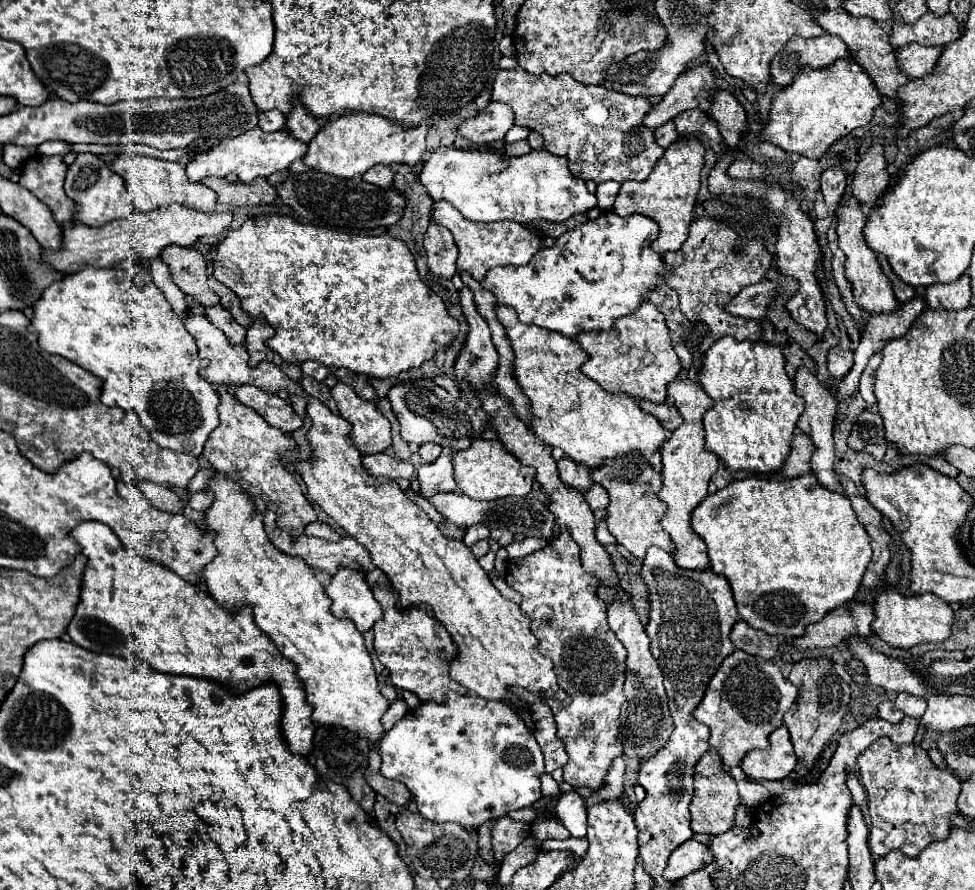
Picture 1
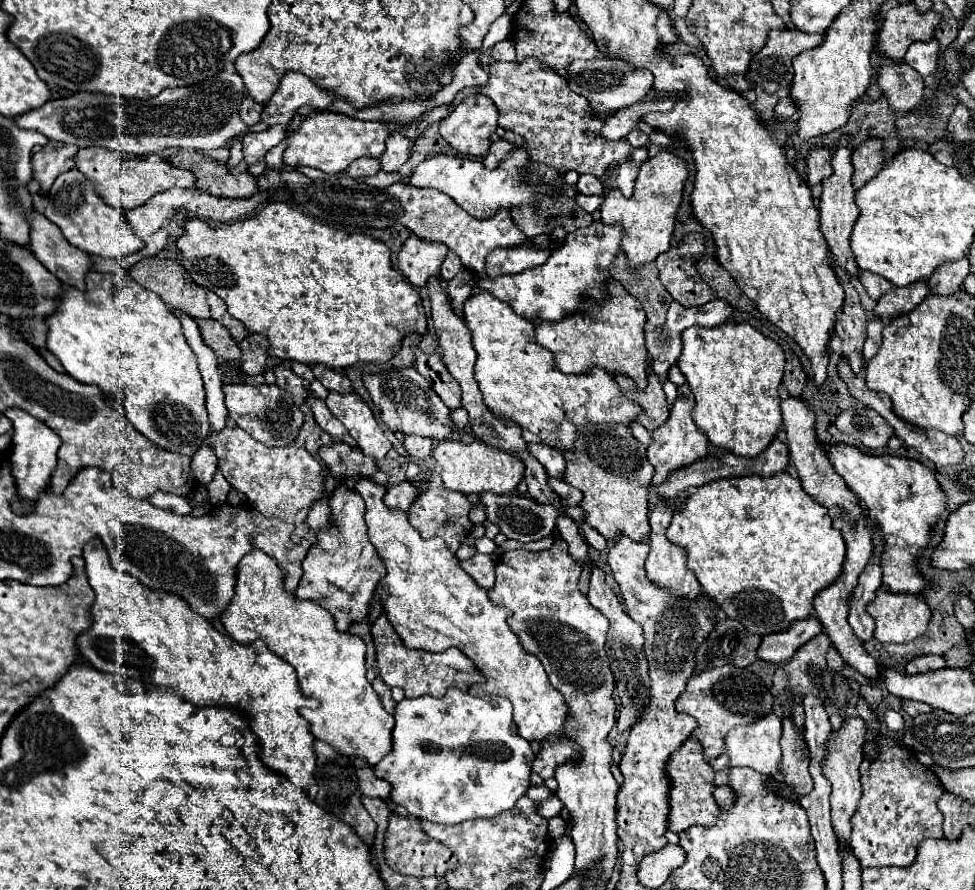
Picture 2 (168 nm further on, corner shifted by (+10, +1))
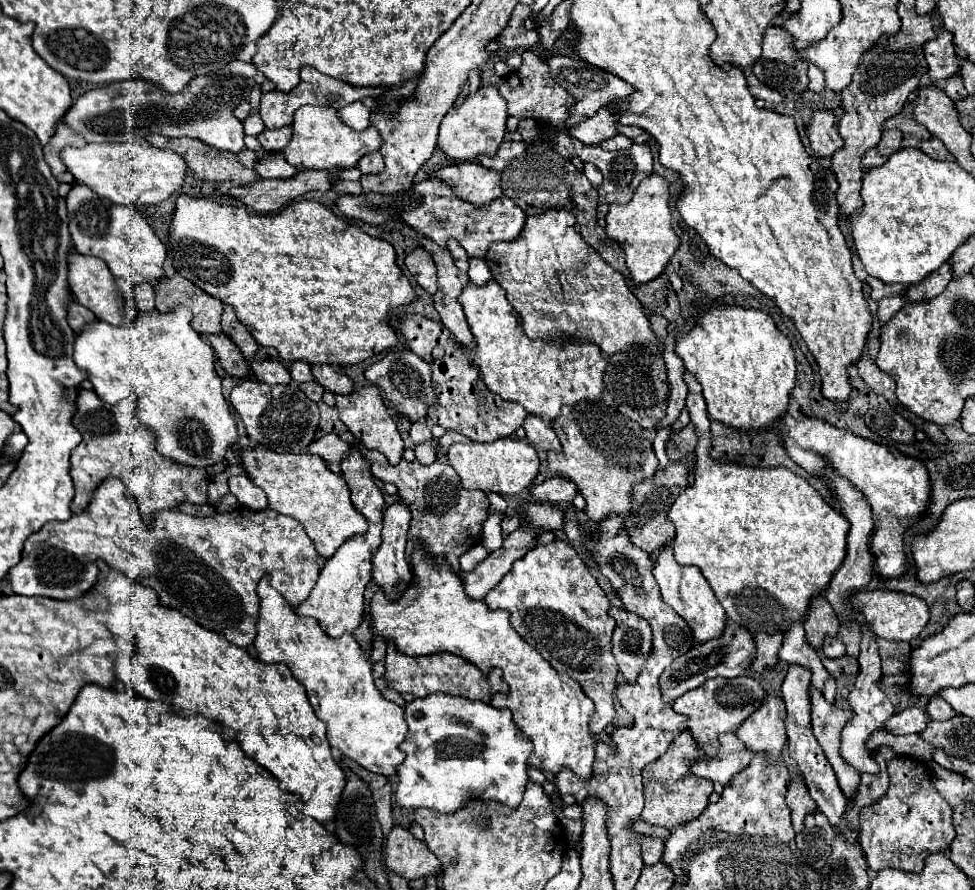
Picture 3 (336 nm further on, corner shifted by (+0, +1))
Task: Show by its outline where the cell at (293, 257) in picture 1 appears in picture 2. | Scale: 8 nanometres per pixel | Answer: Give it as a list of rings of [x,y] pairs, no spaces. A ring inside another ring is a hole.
[[[271,203],[265,209],[261,209],[257,215],[233,221],[231,225],[217,225],[217,229],[207,225],[207,221],[191,219],[191,221],[185,223],[185,233],[177,239],[177,249],[181,251],[181,263],[185,265],[185,269],[189,271],[191,279],[197,285],[217,293],[227,303],[229,313],[235,319],[239,319],[251,333],[263,333],[269,339],[267,353],[271,357],[287,359],[287,361],[299,361],[299,363],[307,363],[307,365],[321,363],[321,365],[331,367],[331,369],[345,369],[345,367],[351,367],[355,363],[387,363],[401,349],[401,343],[409,333],[417,333],[417,335],[427,333],[427,319],[425,319],[425,311],[423,311],[423,305],[421,305],[421,297],[403,279],[403,275],[393,269],[391,251],[383,241],[377,241],[377,239],[373,239],[369,235],[361,235],[361,233],[349,235],[345,231],[321,225],[321,223],[301,215],[299,211],[289,209],[285,203]]]

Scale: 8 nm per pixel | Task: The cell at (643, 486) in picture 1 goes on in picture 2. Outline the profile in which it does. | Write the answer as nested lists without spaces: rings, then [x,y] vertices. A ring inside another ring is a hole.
[[[585,425],[577,431],[577,441],[571,451],[563,453],[567,459],[565,469],[565,481],[569,481],[573,487],[579,487],[583,491],[581,507],[585,509],[587,523],[595,527],[607,541],[617,541],[617,537],[623,533],[631,537],[633,541],[643,541],[643,537],[649,535],[649,487],[651,479],[655,475],[653,465],[647,461],[645,447],[631,435],[631,431],[623,425]]]

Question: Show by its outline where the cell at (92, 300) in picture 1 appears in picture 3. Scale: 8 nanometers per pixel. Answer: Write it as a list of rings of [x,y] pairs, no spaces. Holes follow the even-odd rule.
[[[177,307],[173,313],[139,313],[127,327],[113,327],[105,321],[87,325],[87,329],[75,337],[73,359],[77,367],[89,373],[95,393],[109,405],[135,395],[139,419],[153,427],[157,433],[157,451],[173,461],[191,467],[213,467],[225,461],[225,453],[239,441],[237,421],[233,419],[229,405],[221,393],[221,377],[215,373],[215,355],[209,343],[191,327],[191,311]]]

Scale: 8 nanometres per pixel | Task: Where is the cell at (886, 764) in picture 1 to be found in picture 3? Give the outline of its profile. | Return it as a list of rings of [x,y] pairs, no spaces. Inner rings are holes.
[[[893,757],[887,761],[887,771],[891,779],[889,791],[879,799],[879,803],[861,811],[859,843],[873,871],[893,867],[909,873],[921,873],[925,857],[947,849],[955,837],[951,807],[939,793],[935,793],[929,767],[925,763],[917,763],[911,757]]]

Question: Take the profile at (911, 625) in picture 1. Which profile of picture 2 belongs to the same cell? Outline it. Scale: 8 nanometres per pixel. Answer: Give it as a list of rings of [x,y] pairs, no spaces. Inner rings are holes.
[[[885,589],[877,591],[877,597],[867,605],[867,611],[875,619],[875,639],[881,643],[909,643],[921,637],[931,621],[931,609],[923,595],[891,593]]]

